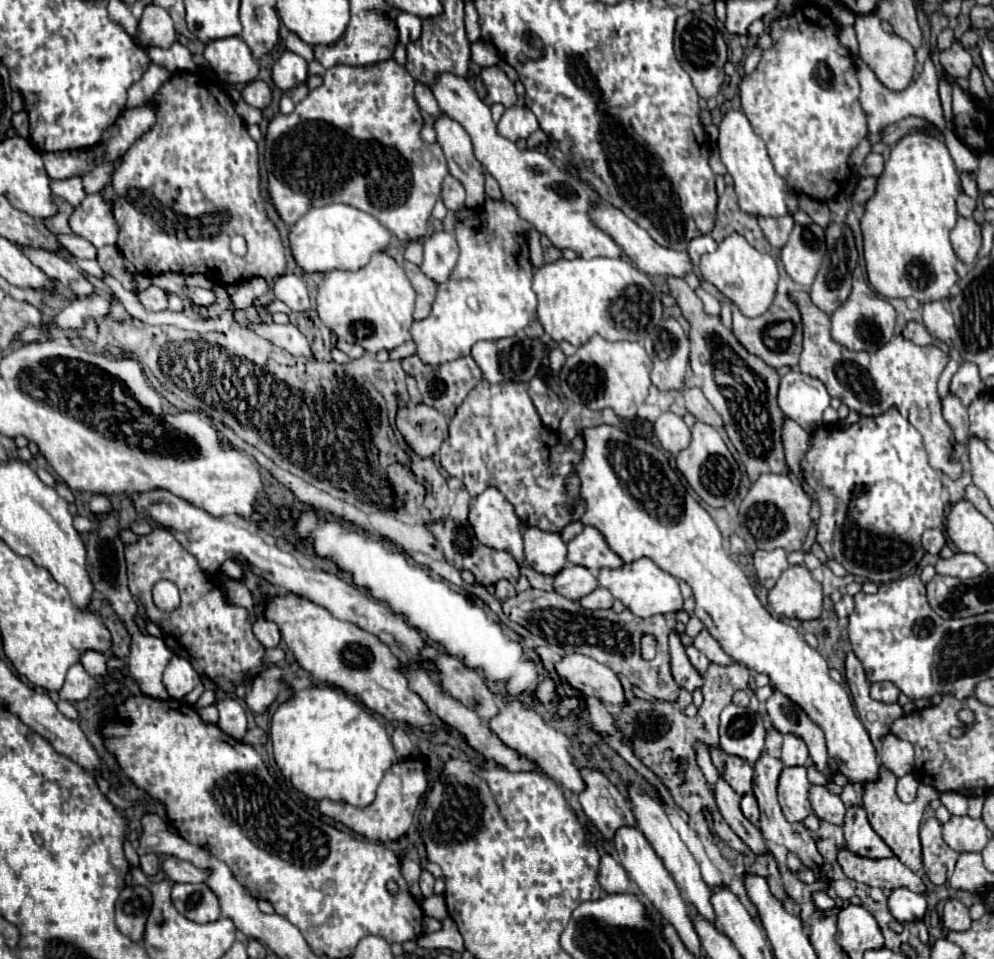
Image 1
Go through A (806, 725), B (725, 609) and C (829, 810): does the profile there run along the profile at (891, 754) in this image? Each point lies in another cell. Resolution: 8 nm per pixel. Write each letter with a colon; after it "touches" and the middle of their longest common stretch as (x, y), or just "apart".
A: apart
B: touches (878, 757)
C: apart

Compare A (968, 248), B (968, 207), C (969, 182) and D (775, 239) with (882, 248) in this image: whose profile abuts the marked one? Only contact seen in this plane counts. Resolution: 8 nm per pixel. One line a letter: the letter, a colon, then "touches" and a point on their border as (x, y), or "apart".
A: touches (951, 242)
B: touches (955, 203)
C: touches (960, 183)
D: apart

